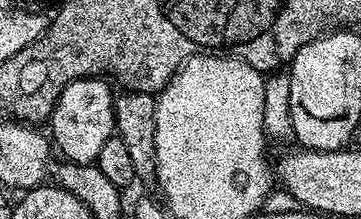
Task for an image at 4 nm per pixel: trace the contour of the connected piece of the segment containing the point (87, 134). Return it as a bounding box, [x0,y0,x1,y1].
[47,78,116,164]

